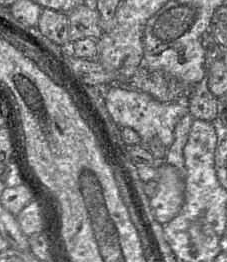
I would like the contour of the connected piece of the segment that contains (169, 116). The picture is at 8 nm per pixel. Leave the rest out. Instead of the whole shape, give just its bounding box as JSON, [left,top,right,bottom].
[105,85,190,148]

